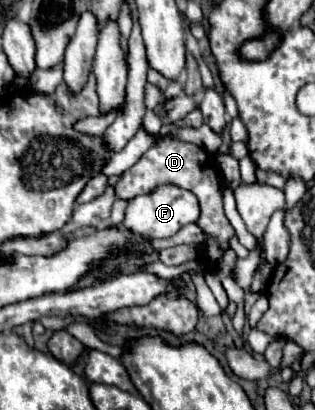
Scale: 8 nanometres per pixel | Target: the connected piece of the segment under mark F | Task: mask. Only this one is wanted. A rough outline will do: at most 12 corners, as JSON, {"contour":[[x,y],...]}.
{"contour":[[162,184],[128,202],[124,226],[168,238],[198,222],[192,192]]}

